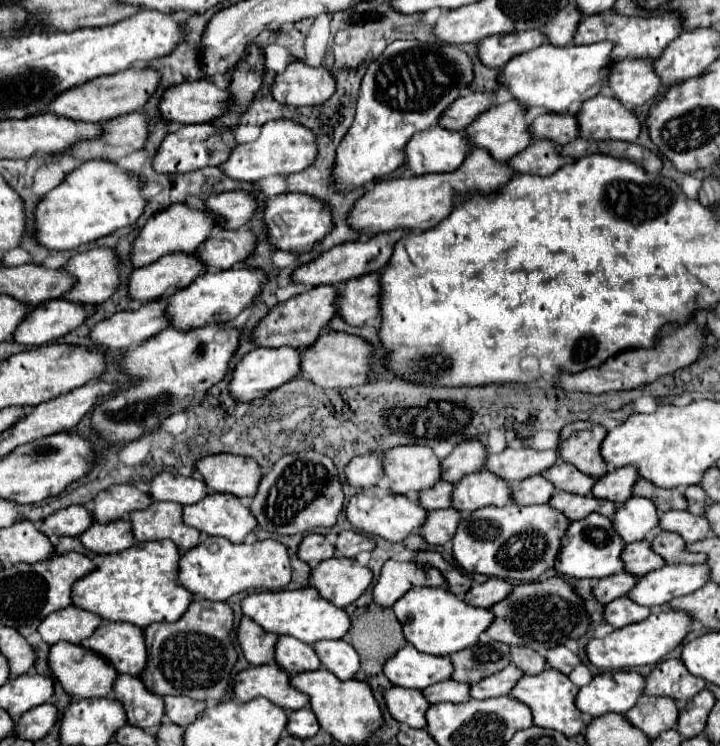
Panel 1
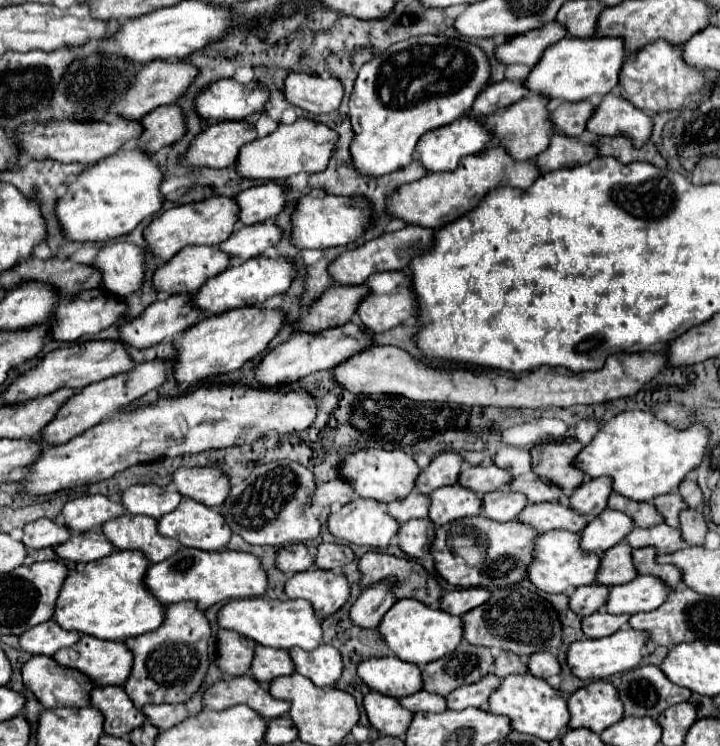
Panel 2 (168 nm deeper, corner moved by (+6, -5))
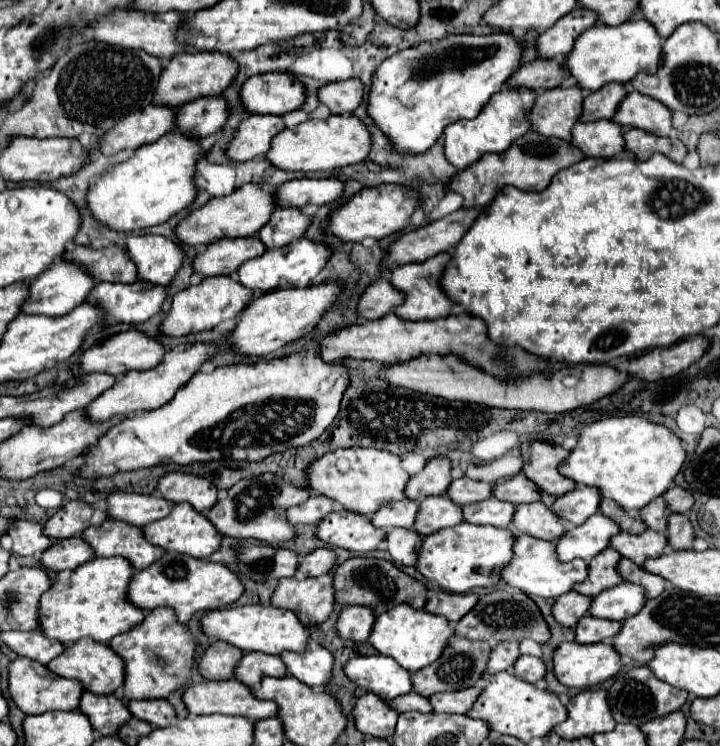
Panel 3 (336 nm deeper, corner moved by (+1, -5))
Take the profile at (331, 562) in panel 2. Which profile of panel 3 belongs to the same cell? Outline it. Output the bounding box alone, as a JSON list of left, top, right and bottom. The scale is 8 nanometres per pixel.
[299,549,335,577]

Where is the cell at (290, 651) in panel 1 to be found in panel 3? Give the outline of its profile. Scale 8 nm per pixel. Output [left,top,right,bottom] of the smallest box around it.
[235,653,287,687]

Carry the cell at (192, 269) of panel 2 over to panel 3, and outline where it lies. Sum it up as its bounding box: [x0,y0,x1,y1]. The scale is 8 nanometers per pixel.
[195,237,267,277]

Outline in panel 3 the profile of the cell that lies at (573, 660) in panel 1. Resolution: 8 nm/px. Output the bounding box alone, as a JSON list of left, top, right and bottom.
[513,655,545,683]

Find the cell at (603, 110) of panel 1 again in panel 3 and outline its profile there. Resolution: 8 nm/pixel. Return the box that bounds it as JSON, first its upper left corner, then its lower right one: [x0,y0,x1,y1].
[613,91,673,137]

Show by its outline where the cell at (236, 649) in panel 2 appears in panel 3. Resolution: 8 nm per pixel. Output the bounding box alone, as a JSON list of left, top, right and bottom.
[197,641,243,681]

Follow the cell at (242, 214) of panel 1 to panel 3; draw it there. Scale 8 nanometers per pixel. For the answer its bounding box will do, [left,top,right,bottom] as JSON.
[277,177,343,207]

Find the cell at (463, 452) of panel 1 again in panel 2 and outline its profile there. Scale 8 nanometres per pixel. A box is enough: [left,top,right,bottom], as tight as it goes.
[416,451,464,495]

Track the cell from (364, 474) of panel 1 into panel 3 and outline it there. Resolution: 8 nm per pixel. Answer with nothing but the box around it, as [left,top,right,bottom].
[287,495,333,525]

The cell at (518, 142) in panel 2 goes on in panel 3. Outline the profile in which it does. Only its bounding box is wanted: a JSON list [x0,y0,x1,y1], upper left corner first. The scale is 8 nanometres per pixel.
[529,87,583,139]

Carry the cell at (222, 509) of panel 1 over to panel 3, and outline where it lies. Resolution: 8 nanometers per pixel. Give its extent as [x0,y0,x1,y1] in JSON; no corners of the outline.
[143,503,221,559]

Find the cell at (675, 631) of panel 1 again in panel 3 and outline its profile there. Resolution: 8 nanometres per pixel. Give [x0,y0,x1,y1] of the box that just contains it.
[553,643,619,689]

